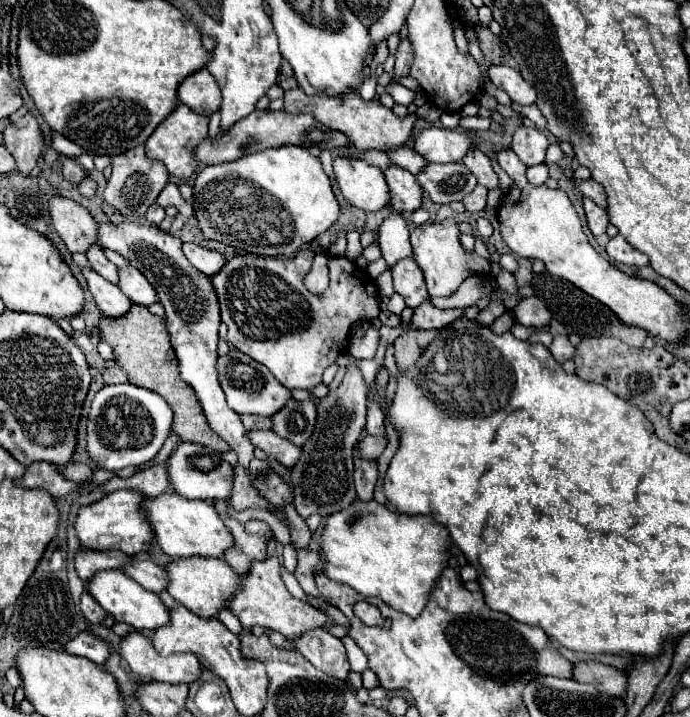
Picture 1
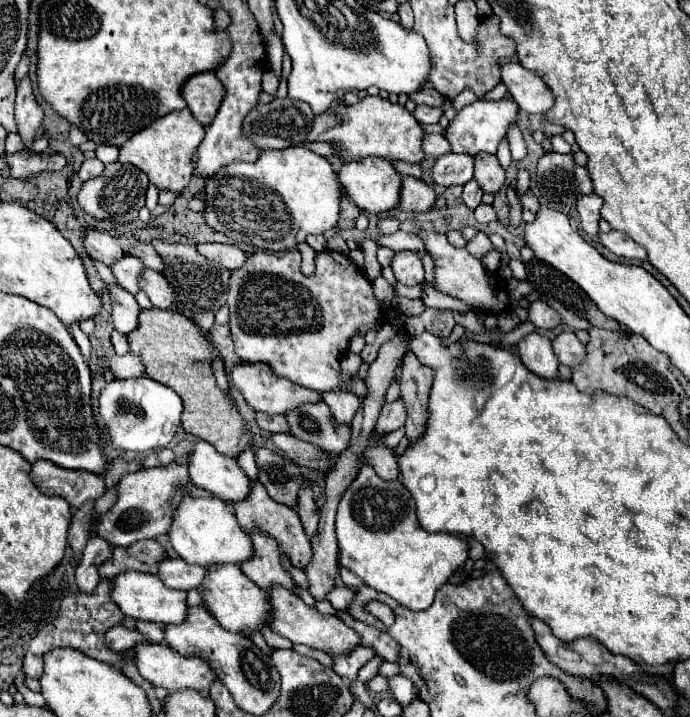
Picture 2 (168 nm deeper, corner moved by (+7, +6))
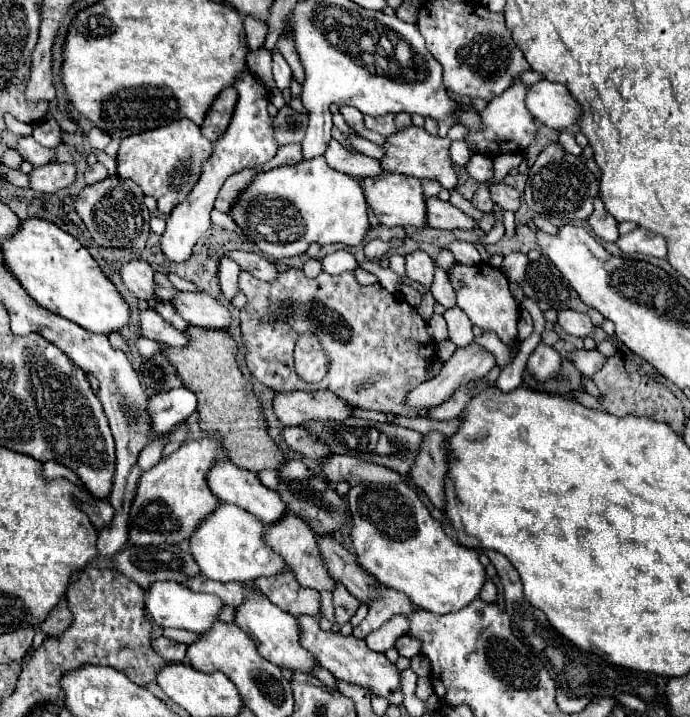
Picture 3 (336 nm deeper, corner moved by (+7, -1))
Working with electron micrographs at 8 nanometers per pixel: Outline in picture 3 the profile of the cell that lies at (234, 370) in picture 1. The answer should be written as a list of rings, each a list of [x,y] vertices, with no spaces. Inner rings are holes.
[[[280,392],[274,398],[274,412],[286,426],[300,426],[310,420],[346,420],[354,406],[334,392]]]

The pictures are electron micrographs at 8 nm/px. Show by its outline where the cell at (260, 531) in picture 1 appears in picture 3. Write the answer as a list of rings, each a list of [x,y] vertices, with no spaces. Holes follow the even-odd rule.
[[[282,574],[282,576],[270,576],[270,578],[258,578],[256,586],[262,590],[262,594],[280,606],[284,612],[292,616],[316,616],[320,610],[320,594],[312,588],[302,588],[294,574]]]

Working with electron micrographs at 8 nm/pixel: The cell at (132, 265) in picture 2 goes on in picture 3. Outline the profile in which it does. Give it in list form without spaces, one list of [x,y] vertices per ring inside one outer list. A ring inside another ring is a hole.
[[[156,274],[156,298],[164,298],[164,300],[174,300],[178,288],[168,280],[168,276],[164,274]]]

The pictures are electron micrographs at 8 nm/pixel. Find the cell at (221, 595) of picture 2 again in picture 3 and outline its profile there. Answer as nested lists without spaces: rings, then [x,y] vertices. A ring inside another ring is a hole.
[[[252,594],[248,596],[238,608],[236,608],[236,620],[234,624],[238,628],[242,628],[250,638],[256,640],[258,644],[258,652],[272,660],[274,664],[278,664],[280,668],[292,670],[292,672],[304,672],[304,674],[314,674],[314,666],[318,664],[314,660],[314,656],[300,644],[300,626],[298,620],[284,612],[282,608],[278,608],[276,604],[272,604],[266,596],[262,594]]]

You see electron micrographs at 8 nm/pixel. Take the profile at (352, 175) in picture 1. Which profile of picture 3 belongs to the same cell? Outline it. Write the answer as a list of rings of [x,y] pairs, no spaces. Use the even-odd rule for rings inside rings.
[[[384,172],[382,176],[376,176],[376,178],[364,178],[362,188],[364,188],[364,194],[366,194],[366,202],[376,212],[376,218],[380,220],[380,224],[386,224],[386,226],[416,226],[416,228],[428,226],[426,196],[422,192],[422,182],[418,178],[408,178],[408,176],[402,176],[402,174]]]

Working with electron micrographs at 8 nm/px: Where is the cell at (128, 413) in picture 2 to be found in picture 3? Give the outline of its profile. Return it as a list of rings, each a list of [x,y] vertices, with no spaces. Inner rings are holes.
[[[178,388],[170,392],[160,392],[150,396],[148,408],[152,414],[154,434],[166,434],[174,424],[188,418],[198,408],[198,398],[188,388]]]

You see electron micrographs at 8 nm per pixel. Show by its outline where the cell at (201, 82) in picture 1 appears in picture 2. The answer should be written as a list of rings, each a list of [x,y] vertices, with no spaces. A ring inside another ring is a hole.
[[[204,71],[204,73],[192,75],[184,83],[182,97],[184,97],[188,109],[192,111],[192,115],[202,125],[208,125],[220,107],[224,89],[220,87],[220,81],[216,79],[216,75],[212,71]]]

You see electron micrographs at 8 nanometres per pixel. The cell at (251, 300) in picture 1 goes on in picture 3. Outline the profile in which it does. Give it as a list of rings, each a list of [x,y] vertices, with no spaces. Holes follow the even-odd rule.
[[[290,268],[286,272],[280,272],[280,276],[270,282],[258,280],[250,272],[240,272],[240,290],[248,298],[244,310],[240,312],[242,320],[240,328],[244,336],[248,370],[252,372],[252,376],[256,376],[262,384],[272,388],[274,392],[330,390],[340,398],[348,400],[350,404],[354,404],[356,408],[376,410],[392,416],[418,418],[430,412],[430,408],[420,408],[420,412],[412,412],[412,408],[404,408],[404,400],[412,388],[416,388],[418,384],[430,378],[430,370],[436,358],[434,340],[426,332],[426,322],[422,320],[418,310],[404,300],[396,300],[380,284],[362,286],[356,282],[354,272],[344,272],[338,276],[320,272],[318,278],[308,278],[302,270]],[[304,332],[316,334],[330,356],[330,372],[316,384],[302,382],[294,370],[294,358],[292,358],[294,342]]]

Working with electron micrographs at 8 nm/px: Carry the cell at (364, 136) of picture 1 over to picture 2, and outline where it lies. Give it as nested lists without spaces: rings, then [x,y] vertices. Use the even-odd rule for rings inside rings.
[[[364,97],[356,105],[338,105],[336,111],[328,109],[328,113],[322,113],[314,119],[314,127],[308,135],[310,141],[326,141],[334,145],[336,153],[344,163],[358,161],[362,157],[384,157],[384,159],[402,159],[410,163],[420,163],[424,159],[422,153],[422,137],[424,131],[420,123],[414,119],[414,115],[398,105],[390,103],[382,97]]]

